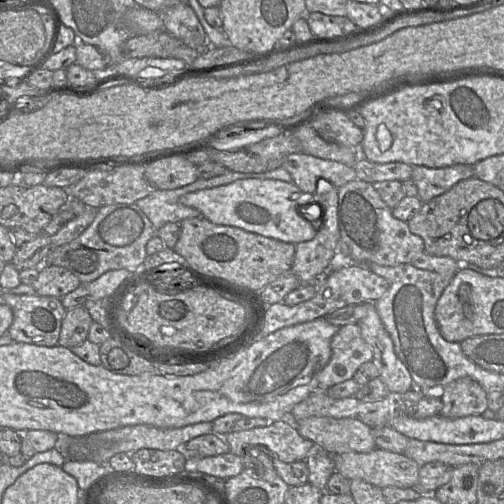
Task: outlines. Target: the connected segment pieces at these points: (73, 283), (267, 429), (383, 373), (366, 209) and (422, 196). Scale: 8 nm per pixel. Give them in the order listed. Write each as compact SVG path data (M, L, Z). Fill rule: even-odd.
M45 264L40 266L39 275L32 284L37 295L60 299L80 285L79 278L67 269Z
M287 419L274 421L264 427L231 431L222 437L227 442L230 453L239 457L252 446L264 445L285 463L305 460L316 448L311 440L299 434L295 423Z
M366 302L366 313L359 319L364 341L373 353L373 362L379 378L384 382L389 392L404 393L412 389L413 380L407 368L394 351L391 337L385 330L373 302Z
M355 179L338 189L339 248L348 253L349 262L357 264L375 263L381 266L409 264L416 254L424 251L421 237L410 232L407 222L393 217L392 209L380 198L371 183Z
M455 164L441 168L412 166L411 179L414 181L418 198L424 203L445 193L461 180L474 176L473 166Z

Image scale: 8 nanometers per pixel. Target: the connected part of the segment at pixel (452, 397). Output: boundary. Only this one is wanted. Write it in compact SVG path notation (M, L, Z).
M470 377L452 381L436 395L443 404L440 414L447 418L481 415L488 408L488 393Z

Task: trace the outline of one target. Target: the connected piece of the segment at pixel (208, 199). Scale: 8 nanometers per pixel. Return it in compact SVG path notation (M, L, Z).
M257 178L236 180L180 197L180 203L199 210L204 218L214 224L234 226L295 245L312 240L318 232L312 224L317 222L317 212L307 208L314 202L313 194L302 192L293 182Z

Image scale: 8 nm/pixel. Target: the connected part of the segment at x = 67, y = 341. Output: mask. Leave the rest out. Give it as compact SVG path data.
M84 306L66 310L58 344L69 349L81 345L88 337L92 322L93 319Z

